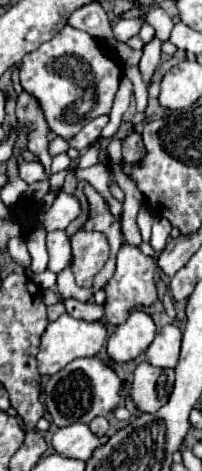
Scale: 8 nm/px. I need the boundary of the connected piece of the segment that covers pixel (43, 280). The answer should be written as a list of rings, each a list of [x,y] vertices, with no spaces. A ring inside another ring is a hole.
[[[25,266],[23,272],[25,272],[39,288],[43,288],[43,290],[55,286],[55,278],[57,278],[57,276],[55,276],[51,270],[45,270],[45,272],[33,272],[31,266]]]

